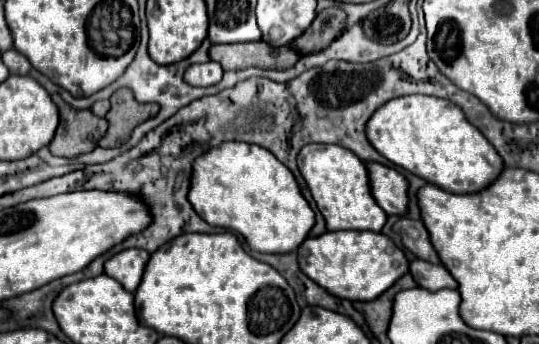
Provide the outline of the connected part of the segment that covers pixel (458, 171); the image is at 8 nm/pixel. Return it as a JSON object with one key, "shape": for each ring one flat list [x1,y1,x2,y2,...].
{"shape":[[405,95,387,101,369,119,367,137,385,159,449,193,479,193,505,167,495,147,465,119,463,111,455,103,439,97]]}

